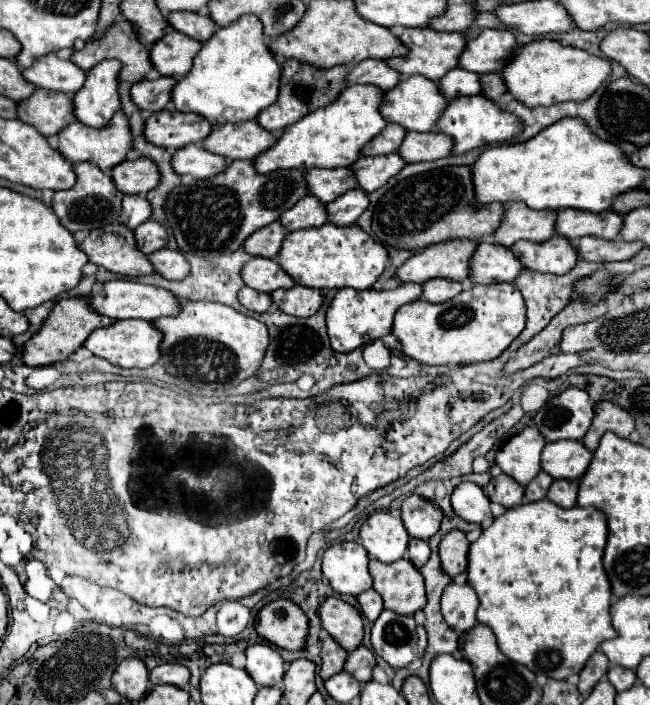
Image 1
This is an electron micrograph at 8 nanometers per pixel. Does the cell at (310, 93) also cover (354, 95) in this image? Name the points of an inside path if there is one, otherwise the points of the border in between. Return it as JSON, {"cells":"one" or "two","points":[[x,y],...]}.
{"cells":"two","points":[[302,120],[303,116],[316,112],[319,108],[326,108],[329,104],[334,104],[335,100],[338,100],[339,96],[348,88],[348,85]]}

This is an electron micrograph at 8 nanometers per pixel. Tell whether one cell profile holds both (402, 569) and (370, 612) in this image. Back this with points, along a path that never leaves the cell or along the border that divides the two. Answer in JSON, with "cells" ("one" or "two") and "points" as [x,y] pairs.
{"cells":"two","points":[[372,589],[375,589],[375,592],[378,592],[379,596],[381,596],[384,609]]}

